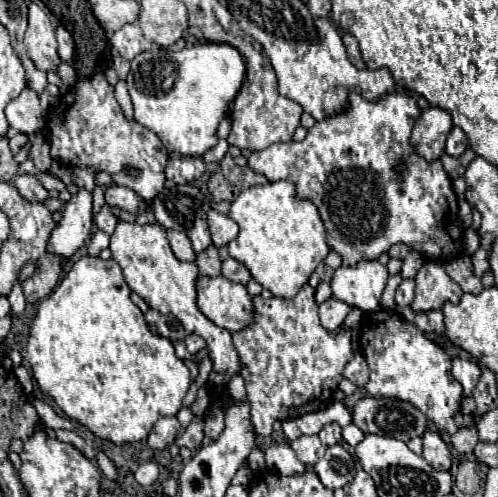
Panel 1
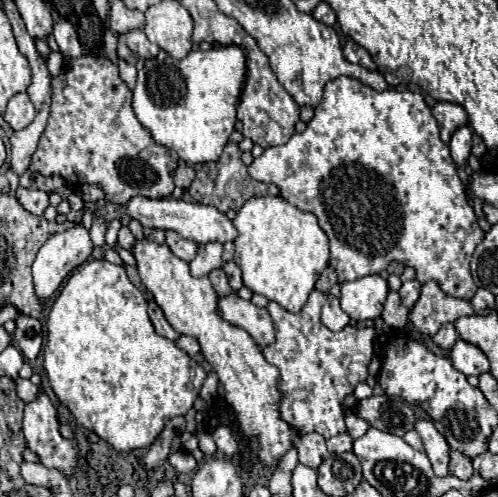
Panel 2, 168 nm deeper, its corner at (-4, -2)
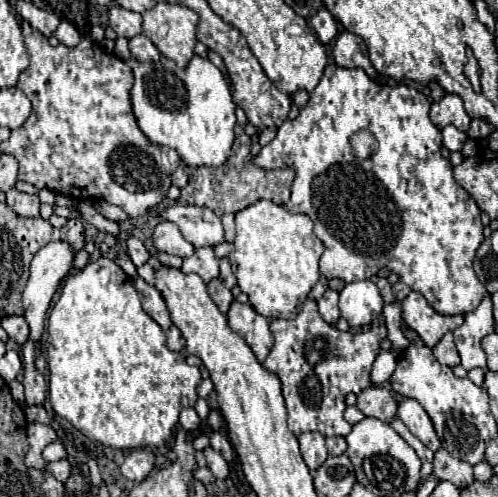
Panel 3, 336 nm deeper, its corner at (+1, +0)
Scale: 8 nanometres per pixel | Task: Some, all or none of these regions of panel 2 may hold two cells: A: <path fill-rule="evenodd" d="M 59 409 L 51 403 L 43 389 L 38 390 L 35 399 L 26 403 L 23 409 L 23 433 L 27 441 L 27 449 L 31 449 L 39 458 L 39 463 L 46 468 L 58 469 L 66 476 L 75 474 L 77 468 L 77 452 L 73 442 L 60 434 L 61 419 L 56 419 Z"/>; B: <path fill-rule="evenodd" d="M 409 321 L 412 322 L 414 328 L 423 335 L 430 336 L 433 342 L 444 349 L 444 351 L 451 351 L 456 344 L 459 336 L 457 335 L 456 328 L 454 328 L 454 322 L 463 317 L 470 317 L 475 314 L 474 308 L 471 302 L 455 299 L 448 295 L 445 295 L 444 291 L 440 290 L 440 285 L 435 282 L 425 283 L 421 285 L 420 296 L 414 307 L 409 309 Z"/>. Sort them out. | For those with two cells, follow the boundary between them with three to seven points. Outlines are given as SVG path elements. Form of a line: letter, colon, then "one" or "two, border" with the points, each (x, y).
A: one
B: two, border (453, 323), (446, 322), (432, 337)

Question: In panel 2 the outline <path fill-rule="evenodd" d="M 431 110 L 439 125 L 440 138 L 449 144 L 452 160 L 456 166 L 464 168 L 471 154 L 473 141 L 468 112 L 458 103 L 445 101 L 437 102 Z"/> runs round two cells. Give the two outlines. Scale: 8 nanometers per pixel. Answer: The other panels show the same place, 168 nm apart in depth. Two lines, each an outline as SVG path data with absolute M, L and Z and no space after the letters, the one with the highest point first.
M437 102L431 110L439 125L440 138L446 144L449 144L451 135L456 129L469 124L468 112L458 103Z
M469 124L463 125L454 131L449 141L452 160L458 167L465 167L472 148L473 130Z

